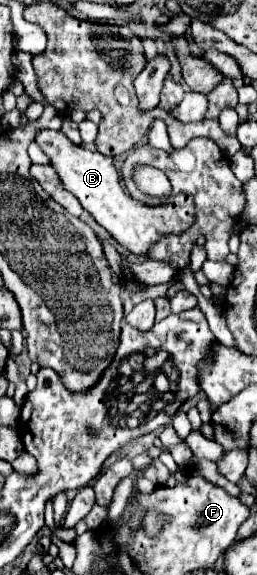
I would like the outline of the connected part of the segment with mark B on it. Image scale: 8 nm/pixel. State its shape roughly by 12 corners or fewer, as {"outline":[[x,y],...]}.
{"outline":[[36,136],[82,208],[130,254],[194,222],[190,194],[134,200],[112,158]]}

